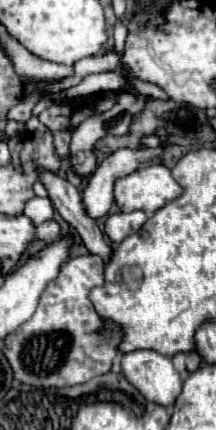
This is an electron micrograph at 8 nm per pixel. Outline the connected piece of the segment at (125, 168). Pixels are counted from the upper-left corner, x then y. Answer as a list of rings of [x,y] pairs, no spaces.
[[[160,129],[156,135],[150,135],[142,141],[144,149],[138,149],[138,151],[120,149],[98,165],[98,169],[88,179],[88,185],[82,193],[82,201],[86,203],[86,209],[90,211],[90,215],[94,215],[94,219],[106,215],[108,209],[112,207],[116,179],[130,175],[140,165],[158,157],[164,151],[162,143],[166,141],[166,137],[168,137],[168,133]]]

